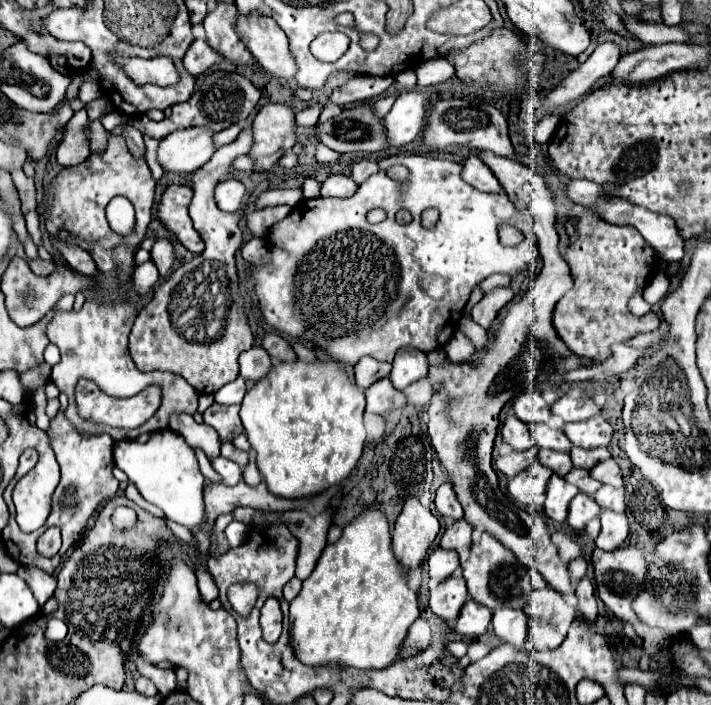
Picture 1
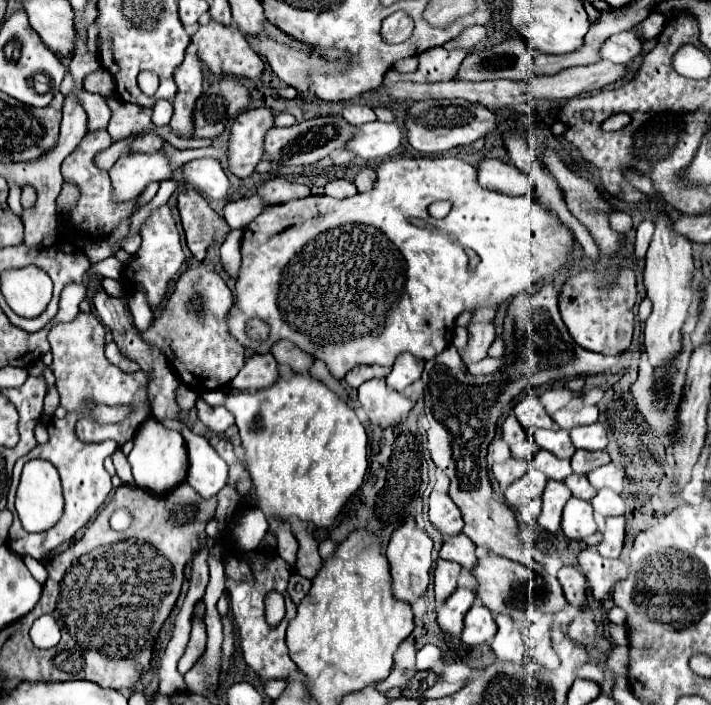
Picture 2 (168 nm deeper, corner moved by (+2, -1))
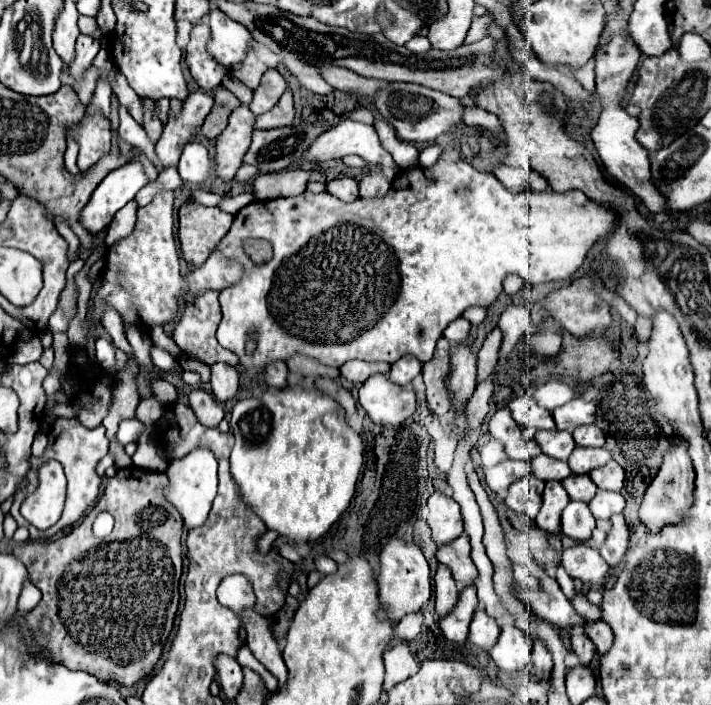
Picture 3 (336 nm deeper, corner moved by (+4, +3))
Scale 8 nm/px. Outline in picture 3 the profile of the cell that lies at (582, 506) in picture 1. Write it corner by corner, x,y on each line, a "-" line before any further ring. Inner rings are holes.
571,501
561,517
561,531
575,539
575,541
587,541
595,529
595,519
587,507
587,503

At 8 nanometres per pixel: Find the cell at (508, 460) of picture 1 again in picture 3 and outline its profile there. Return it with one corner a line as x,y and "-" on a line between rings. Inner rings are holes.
501,461
493,467
485,467
485,483
491,487
495,493
505,493
511,483
523,479
529,473
529,463
527,461

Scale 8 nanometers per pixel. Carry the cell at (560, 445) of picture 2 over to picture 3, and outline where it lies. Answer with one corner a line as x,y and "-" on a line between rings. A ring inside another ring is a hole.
557,429
555,431
539,431
535,435
535,441
539,443
539,447
545,455
561,459
561,461
567,461
567,457
575,449
575,441
569,431
557,431

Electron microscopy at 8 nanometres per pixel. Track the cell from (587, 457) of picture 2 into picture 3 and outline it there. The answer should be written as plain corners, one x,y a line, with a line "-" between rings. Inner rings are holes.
575,447
571,457
569,457
569,467
575,475
589,473
591,469
603,467
605,463
611,461
611,453
607,449
585,449
585,447

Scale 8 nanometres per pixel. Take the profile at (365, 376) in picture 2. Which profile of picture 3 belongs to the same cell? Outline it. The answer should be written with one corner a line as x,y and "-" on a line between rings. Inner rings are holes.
347,361
341,367
341,375
351,383
365,383
375,373
389,373
389,363
367,363
367,361

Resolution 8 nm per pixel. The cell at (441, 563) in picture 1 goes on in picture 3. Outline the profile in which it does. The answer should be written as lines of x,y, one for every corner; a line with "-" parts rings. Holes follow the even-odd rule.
439,565
433,581
435,581
435,585
433,585
435,611
437,611
439,617
445,617
457,605
457,599
459,599
457,585
455,585
455,581
451,577
451,571
445,565

